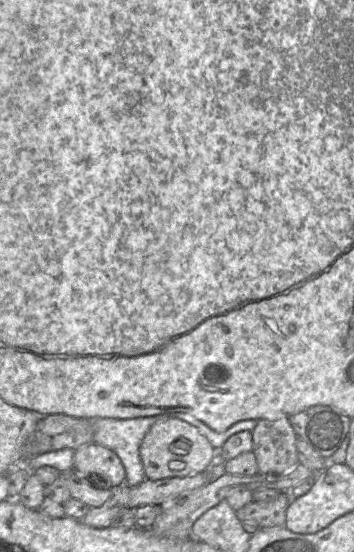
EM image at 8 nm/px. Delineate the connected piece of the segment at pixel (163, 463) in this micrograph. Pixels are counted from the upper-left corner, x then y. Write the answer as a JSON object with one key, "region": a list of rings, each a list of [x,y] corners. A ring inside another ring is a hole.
{"region":[[[170,415],[159,419],[145,434],[140,445],[140,458],[147,479],[185,477],[205,472],[217,460],[217,450],[199,430],[186,421]]]}

